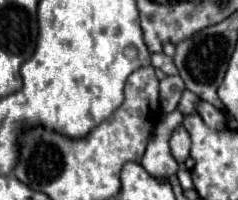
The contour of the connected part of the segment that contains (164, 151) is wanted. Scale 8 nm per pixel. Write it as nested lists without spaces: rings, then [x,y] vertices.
[[[174,110],[170,114],[164,114],[162,120],[158,122],[158,126],[148,142],[148,148],[144,152],[144,158],[140,162],[150,176],[162,178],[168,182],[168,178],[178,172],[178,162],[174,160],[168,142],[170,142],[172,132],[182,124],[182,118],[184,116]]]

